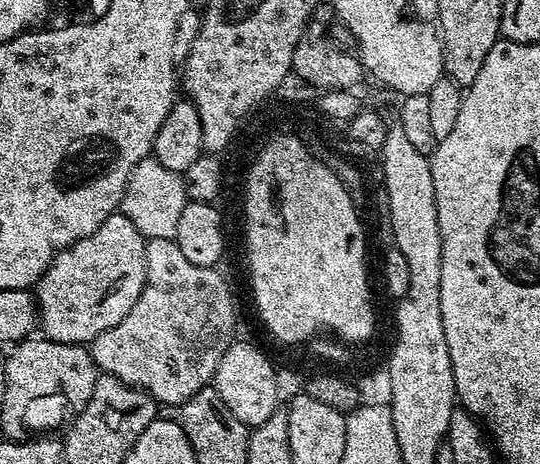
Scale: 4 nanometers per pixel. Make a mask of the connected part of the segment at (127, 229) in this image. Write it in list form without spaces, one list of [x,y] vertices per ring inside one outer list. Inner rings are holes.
[[[118,210],[105,219],[95,234],[87,234],[87,238],[79,238],[79,242],[58,252],[35,285],[39,328],[45,331],[42,332],[44,339],[85,346],[99,334],[119,326],[131,314],[131,306],[135,306],[145,285],[145,241],[143,233],[135,230],[135,222]]]

